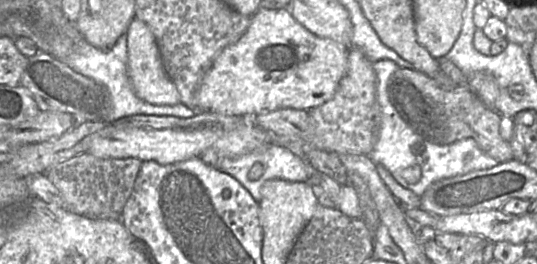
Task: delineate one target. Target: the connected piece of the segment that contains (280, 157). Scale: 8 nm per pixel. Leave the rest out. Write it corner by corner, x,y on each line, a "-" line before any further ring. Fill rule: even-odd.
267,143
251,153
237,158
219,157
217,168
239,181
257,202
261,200
261,189
267,180
282,179
291,182
309,182
311,176
318,172
304,158
276,143

